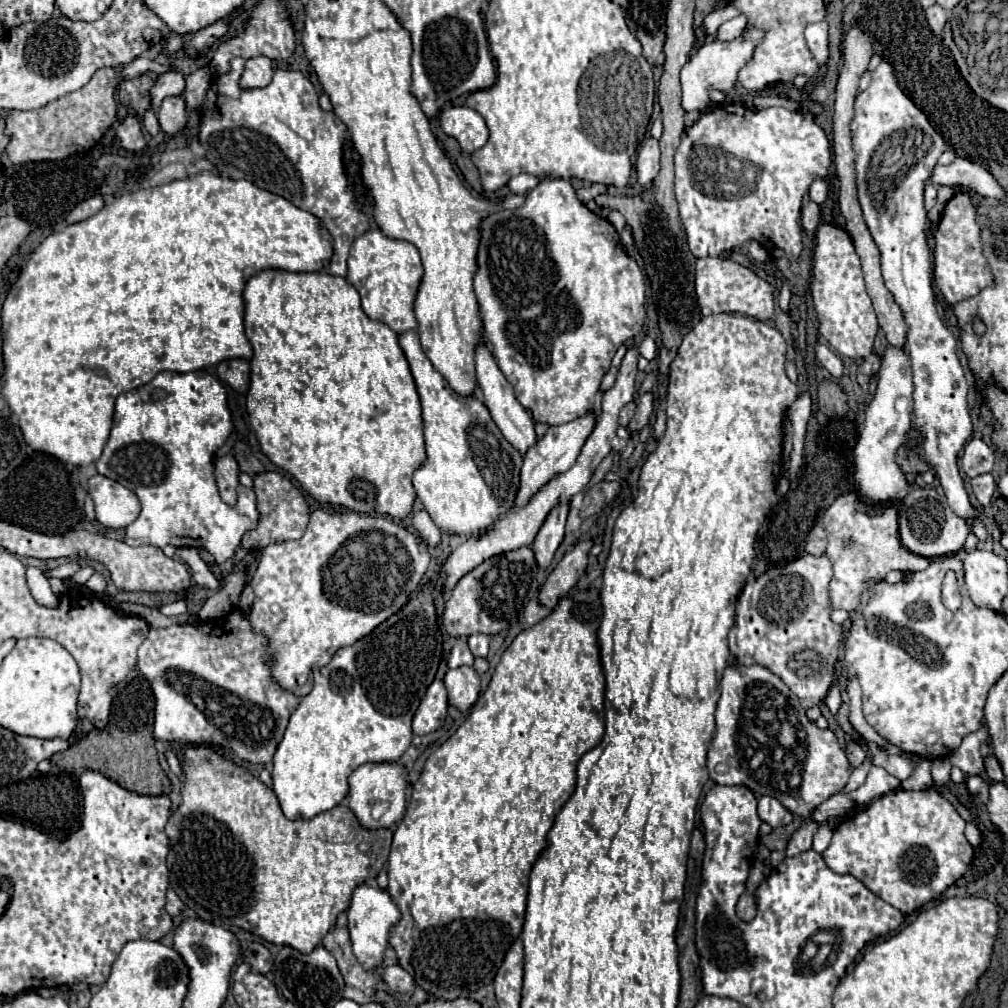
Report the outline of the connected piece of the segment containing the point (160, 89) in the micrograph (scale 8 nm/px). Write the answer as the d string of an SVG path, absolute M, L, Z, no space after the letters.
M166 71L158 77L156 85L152 87L152 111L156 113L158 105L162 103L164 97L168 95L182 95L186 87L186 79L178 71Z

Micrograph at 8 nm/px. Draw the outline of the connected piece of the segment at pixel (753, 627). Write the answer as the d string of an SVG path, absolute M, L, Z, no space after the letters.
M802 555L786 567L774 567L748 583L736 605L736 623L728 635L730 651L740 665L760 663L778 675L800 699L804 709L820 705L834 681L834 663L842 641L842 627L830 621L828 581L832 579L832 565L826 555Z

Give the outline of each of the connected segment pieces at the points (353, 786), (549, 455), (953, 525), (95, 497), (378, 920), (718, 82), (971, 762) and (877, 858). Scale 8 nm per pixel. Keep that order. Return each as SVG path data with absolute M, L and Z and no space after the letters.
M366 763L348 777L348 807L364 829L386 829L402 819L406 809L406 769L398 763Z
M586 413L584 417L574 419L574 421L566 423L566 425L550 427L548 433L542 439L538 439L538 443L532 449L528 449L528 453L524 455L524 465L522 465L522 473L520 473L520 491L518 491L518 497L516 497L516 505L526 505L530 501L530 497L544 483L548 483L554 475L564 473L574 465L574 461L576 461L582 445L586 443L588 435L592 433L594 425L596 425L596 415Z
M916 487L904 497L898 509L898 525L902 545L926 559L956 555L958 551L962 551L966 535L970 533L966 521L954 515L954 511L944 501L940 501L940 495L934 487Z
M94 475L88 479L86 491L96 505L96 519L108 529L124 529L140 513L140 501L136 493L114 479Z
M362 883L354 889L352 901L348 907L348 931L350 931L350 941L352 941L352 951L362 963L364 969L374 969L376 965L382 963L384 951L388 947L388 933L394 923L400 921L400 911L398 905L394 903L392 895L386 889L380 889L374 883Z
M748 25L744 29L744 33L736 39L730 41L720 41L720 39L708 39L692 57L690 61L684 65L680 73L680 83L682 91L682 107L686 113L694 113L694 111L702 111L708 107L710 99L708 95L718 89L718 91L730 91L734 89L734 85L738 83L738 73L742 67L746 67L746 63L750 61L750 57L754 55L754 49L762 43L762 37L766 35L764 29L758 29L756 25Z
M984 725L980 731L970 733L962 741L962 745L950 755L950 763L954 767L958 767L966 775L978 775L978 777L982 777L984 761L982 761L982 755L980 755L980 743L986 741L986 739L988 739L988 729Z
M926 789L926 791L892 791L892 793L886 793L886 795L882 795L882 797L878 797L878 799L874 799L870 805L866 805L862 811L858 811L854 817L850 817L850 819L844 819L836 829L834 829L834 835L832 835L832 841L830 841L830 845L828 845L828 849L826 849L826 855L822 853L822 857L826 859L826 865L834 871L834 873L840 873L840 875L852 875L852 877L856 877L858 881L862 881L876 897L880 897L882 901L886 901L888 905L892 905L892 907L896 907L898 911L902 911L904 915L908 915L908 913L912 913L912 911L916 911L916 909L920 909L922 905L926 905L928 901L932 901L932 899L936 899L936 897L940 897L950 885L954 885L964 873L966 873L966 869L968 869L968 865L970 865L970 861L972 861L972 855L974 855L974 849L972 849L972 845L966 841L966 835L964 835L964 827L966 827L966 821L958 815L958 811L954 809L954 805L946 799L946 797L942 797L938 791L932 791L932 789Z

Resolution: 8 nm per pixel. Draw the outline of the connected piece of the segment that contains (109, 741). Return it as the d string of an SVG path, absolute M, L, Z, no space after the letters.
M132 679L132 681L118 685L112 701L116 701L116 703L112 705L110 721L120 721L120 723L110 723L108 729L92 729L78 743L74 743L66 751L50 757L50 763L58 765L62 771L68 771L74 775L80 775L84 769L98 771L98 773L106 775L108 779L112 779L114 783L122 785L124 789L140 793L140 795L162 795L166 773L162 771L156 749L154 749L152 693L148 691L148 687L142 679Z

